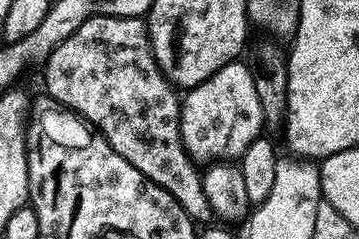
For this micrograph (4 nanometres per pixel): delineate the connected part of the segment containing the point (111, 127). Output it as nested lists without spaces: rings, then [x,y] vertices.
[[[92,16],[58,45],[44,63],[46,90],[61,107],[84,119],[109,142],[109,146],[128,160],[148,180],[172,195],[195,223],[211,217],[208,196],[204,196],[202,176],[195,159],[182,142],[182,103],[180,94],[162,74],[154,49],[150,46],[150,27],[142,18]]]

